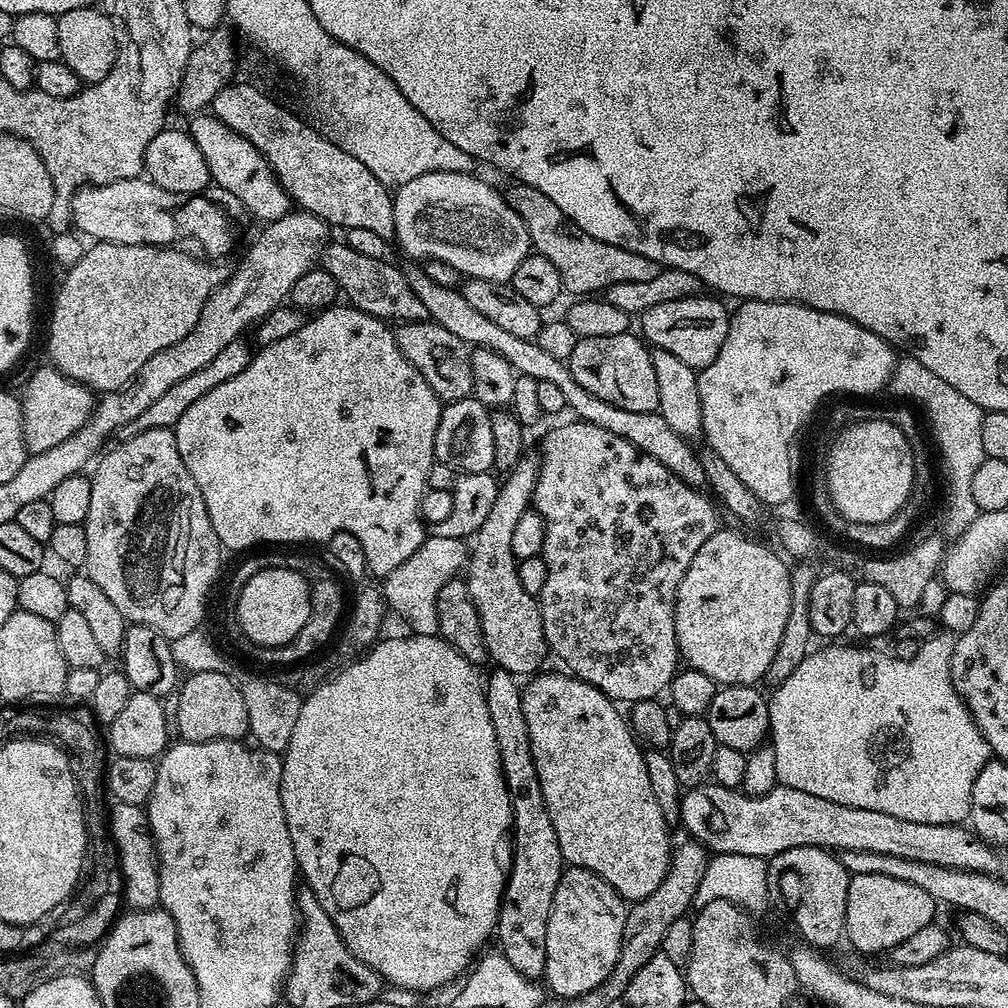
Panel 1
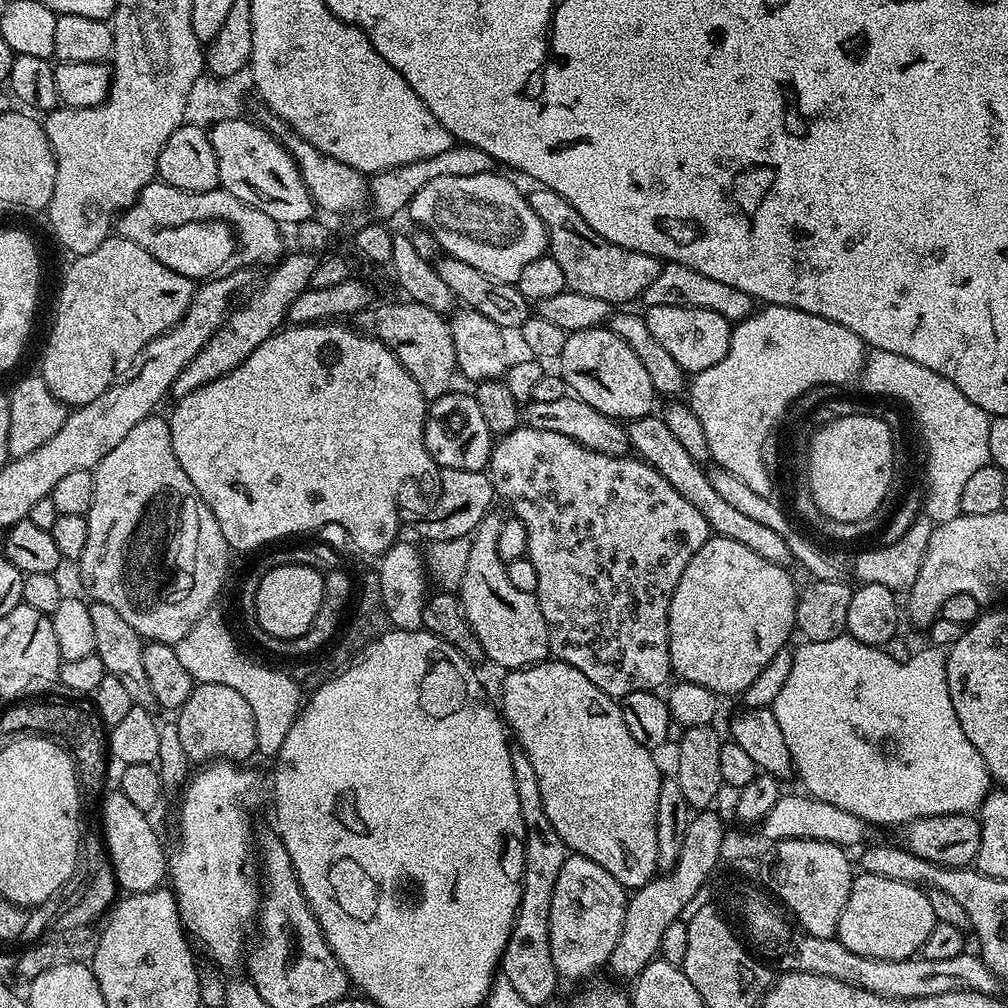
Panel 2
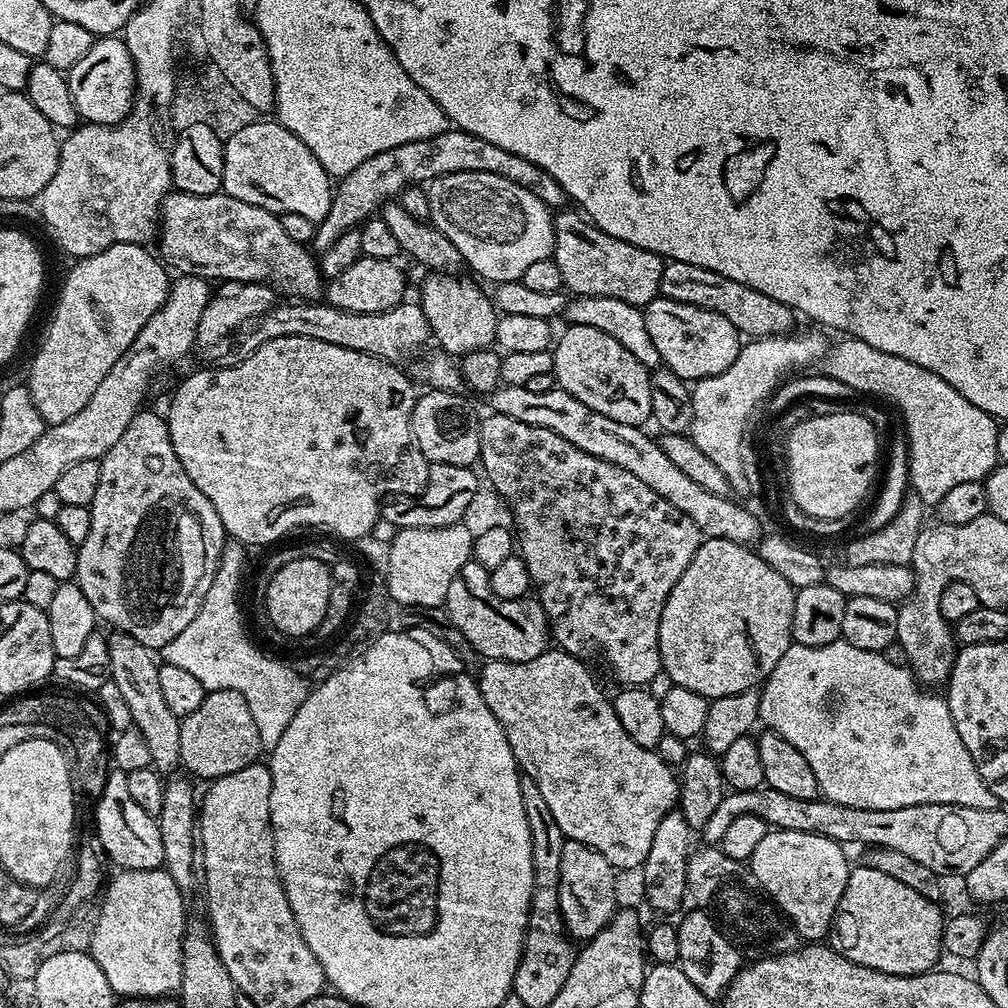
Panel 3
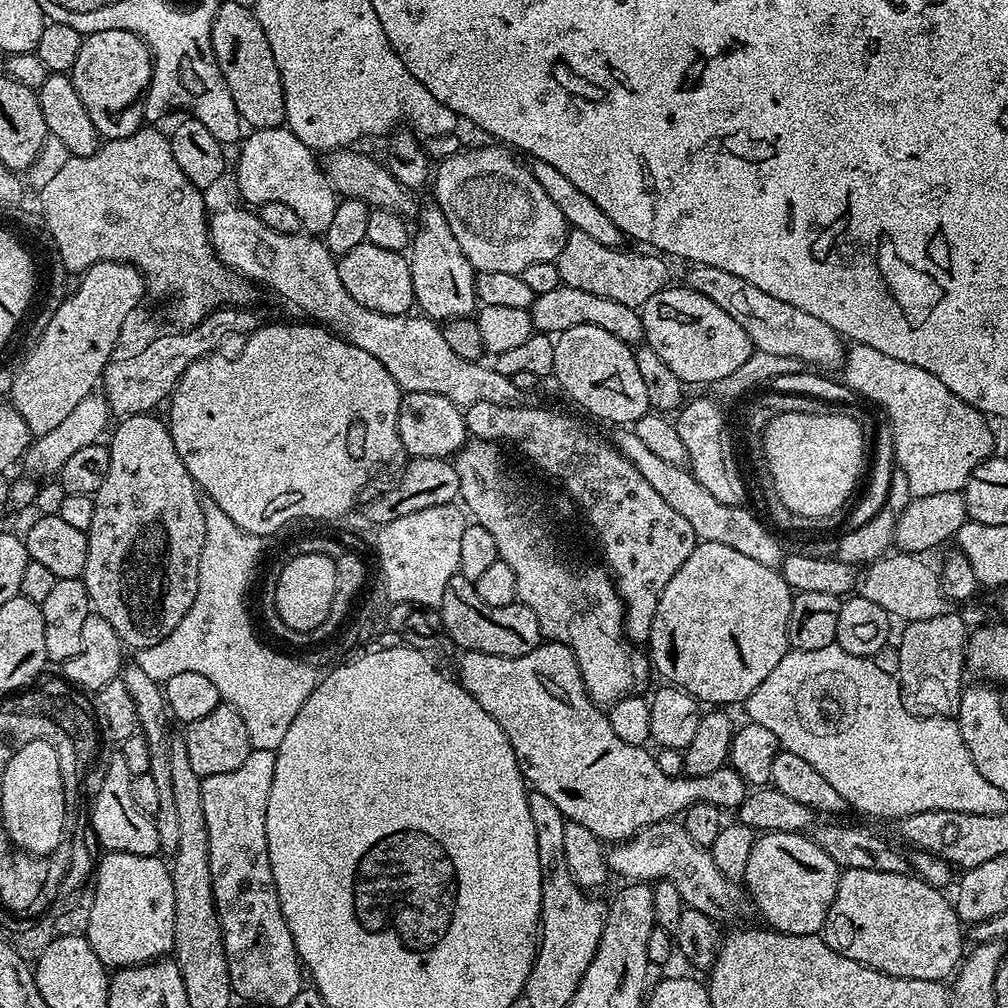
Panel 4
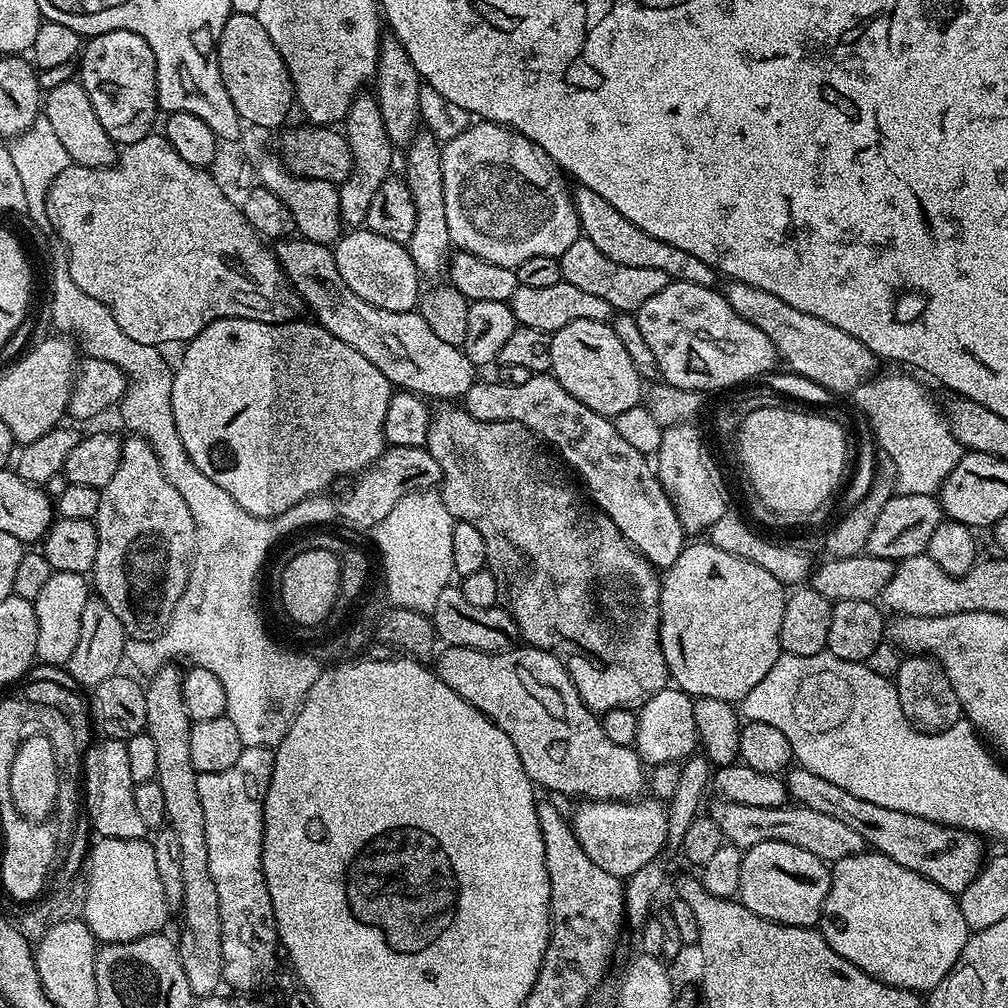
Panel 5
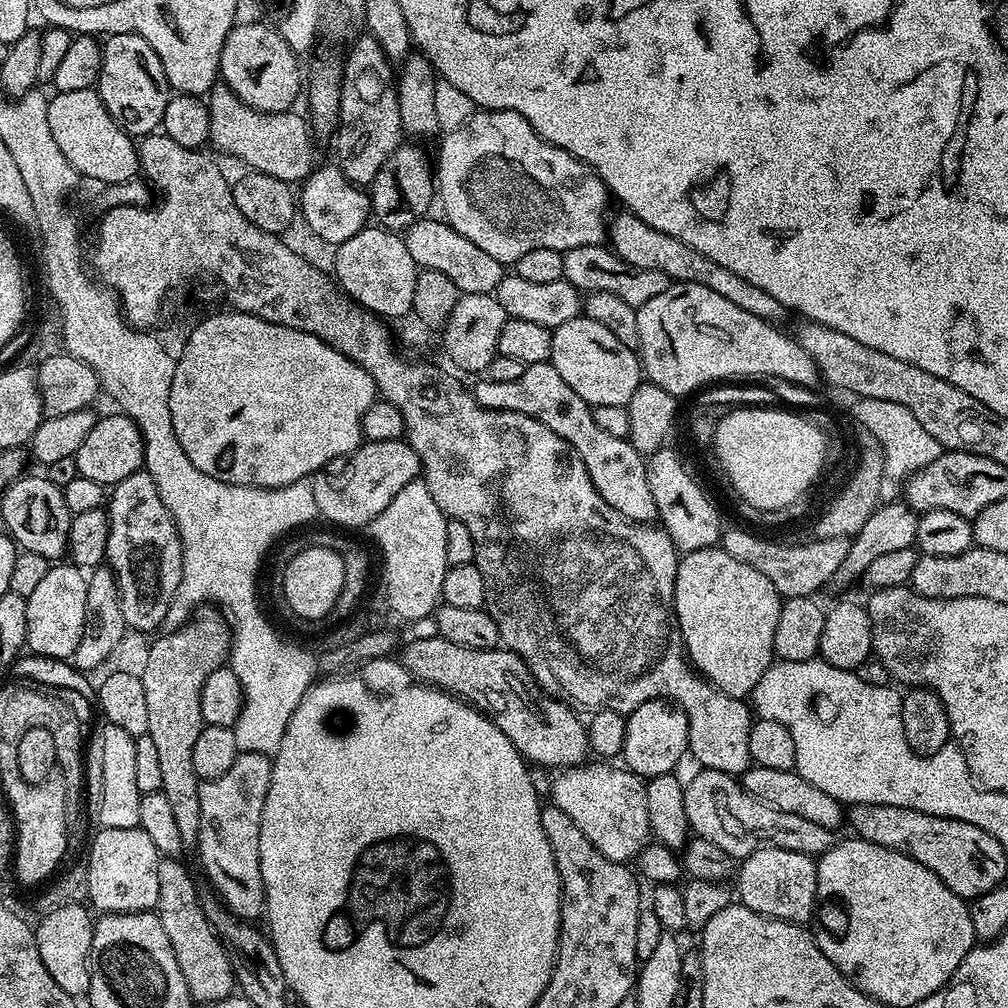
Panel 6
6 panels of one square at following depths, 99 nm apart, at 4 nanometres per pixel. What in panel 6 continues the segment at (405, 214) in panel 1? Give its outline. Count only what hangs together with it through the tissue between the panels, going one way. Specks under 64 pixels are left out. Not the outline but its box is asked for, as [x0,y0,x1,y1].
[434,110,610,266]

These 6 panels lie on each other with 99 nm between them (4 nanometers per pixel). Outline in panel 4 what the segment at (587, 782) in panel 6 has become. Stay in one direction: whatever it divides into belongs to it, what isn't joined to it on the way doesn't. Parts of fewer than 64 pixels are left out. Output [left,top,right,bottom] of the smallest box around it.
[606,820,759,924]

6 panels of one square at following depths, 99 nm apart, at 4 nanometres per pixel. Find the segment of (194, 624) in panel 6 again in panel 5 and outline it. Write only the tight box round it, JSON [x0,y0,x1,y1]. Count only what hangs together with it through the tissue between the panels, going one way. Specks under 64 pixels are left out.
[146,666,224,997]

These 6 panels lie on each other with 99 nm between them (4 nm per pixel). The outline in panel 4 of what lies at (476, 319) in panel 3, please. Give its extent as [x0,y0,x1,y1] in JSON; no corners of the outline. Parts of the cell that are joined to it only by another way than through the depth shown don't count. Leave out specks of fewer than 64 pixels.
[407,203,477,322]

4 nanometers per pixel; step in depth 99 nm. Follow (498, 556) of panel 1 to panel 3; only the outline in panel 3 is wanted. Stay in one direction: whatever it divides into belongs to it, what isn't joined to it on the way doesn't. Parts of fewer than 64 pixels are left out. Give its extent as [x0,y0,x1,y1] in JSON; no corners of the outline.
[443,559,550,662]

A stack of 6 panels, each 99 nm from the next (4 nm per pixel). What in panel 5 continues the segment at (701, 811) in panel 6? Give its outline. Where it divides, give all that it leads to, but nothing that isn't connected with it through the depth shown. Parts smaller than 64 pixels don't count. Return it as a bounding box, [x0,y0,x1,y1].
[710,802,866,862]

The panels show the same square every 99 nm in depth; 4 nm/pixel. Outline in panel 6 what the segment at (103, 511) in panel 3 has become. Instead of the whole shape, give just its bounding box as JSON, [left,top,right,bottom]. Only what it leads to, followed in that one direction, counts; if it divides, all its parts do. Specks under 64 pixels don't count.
[106,470,182,632]

